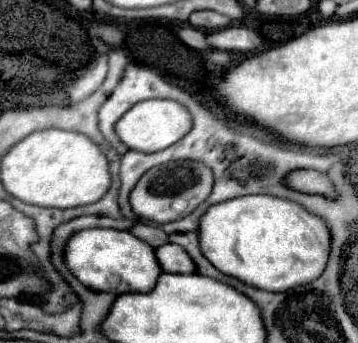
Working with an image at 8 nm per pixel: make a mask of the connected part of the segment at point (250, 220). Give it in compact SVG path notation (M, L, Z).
M244 195L210 207L200 221L200 247L222 271L264 291L286 291L316 281L330 257L330 229L296 201L272 195Z

